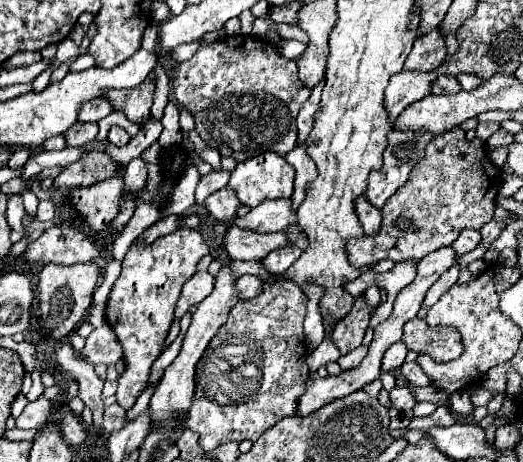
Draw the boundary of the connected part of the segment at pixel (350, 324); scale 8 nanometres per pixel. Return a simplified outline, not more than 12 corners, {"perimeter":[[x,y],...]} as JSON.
{"perimeter":[[365,295],[333,329],[341,355],[361,345],[375,307]]}

